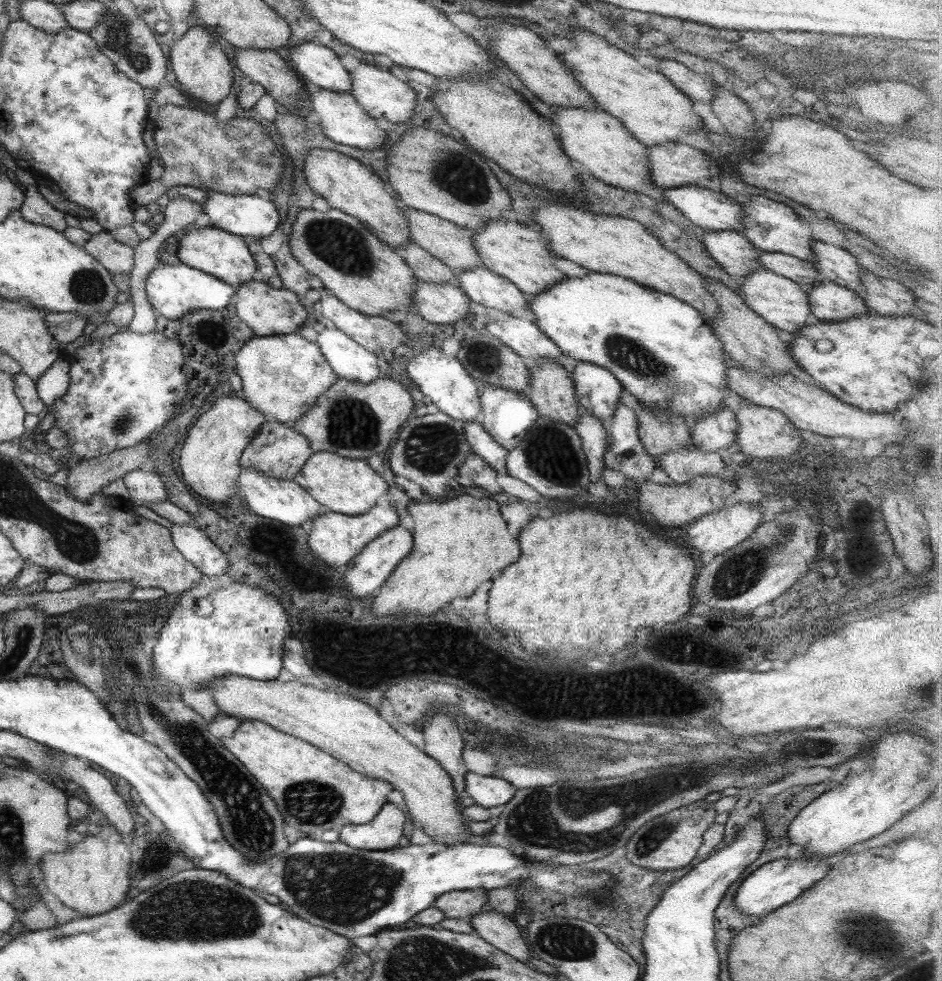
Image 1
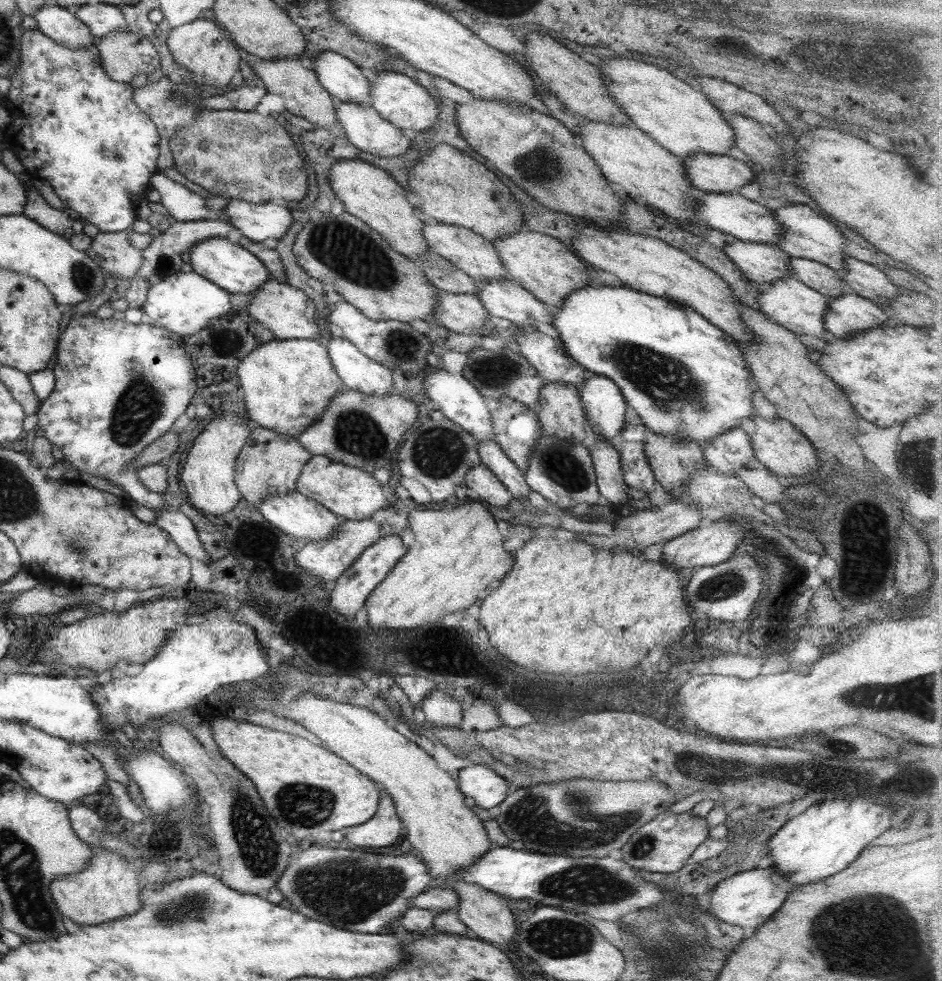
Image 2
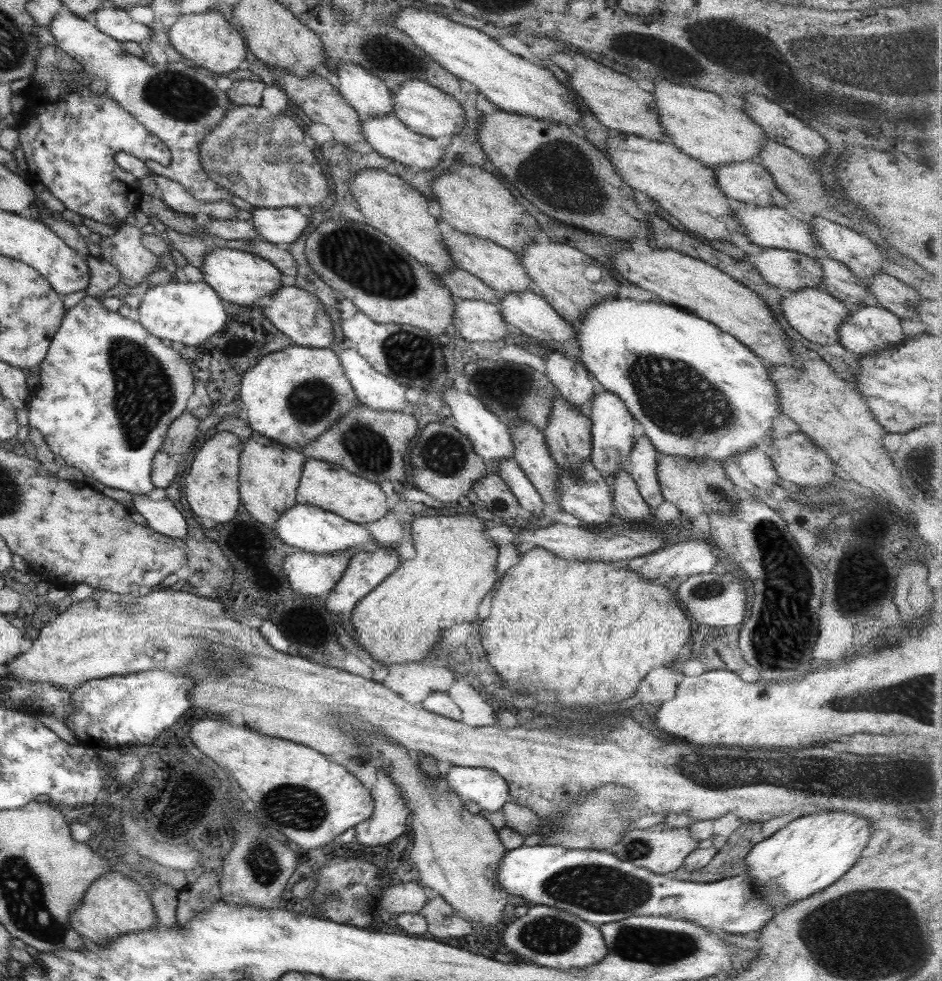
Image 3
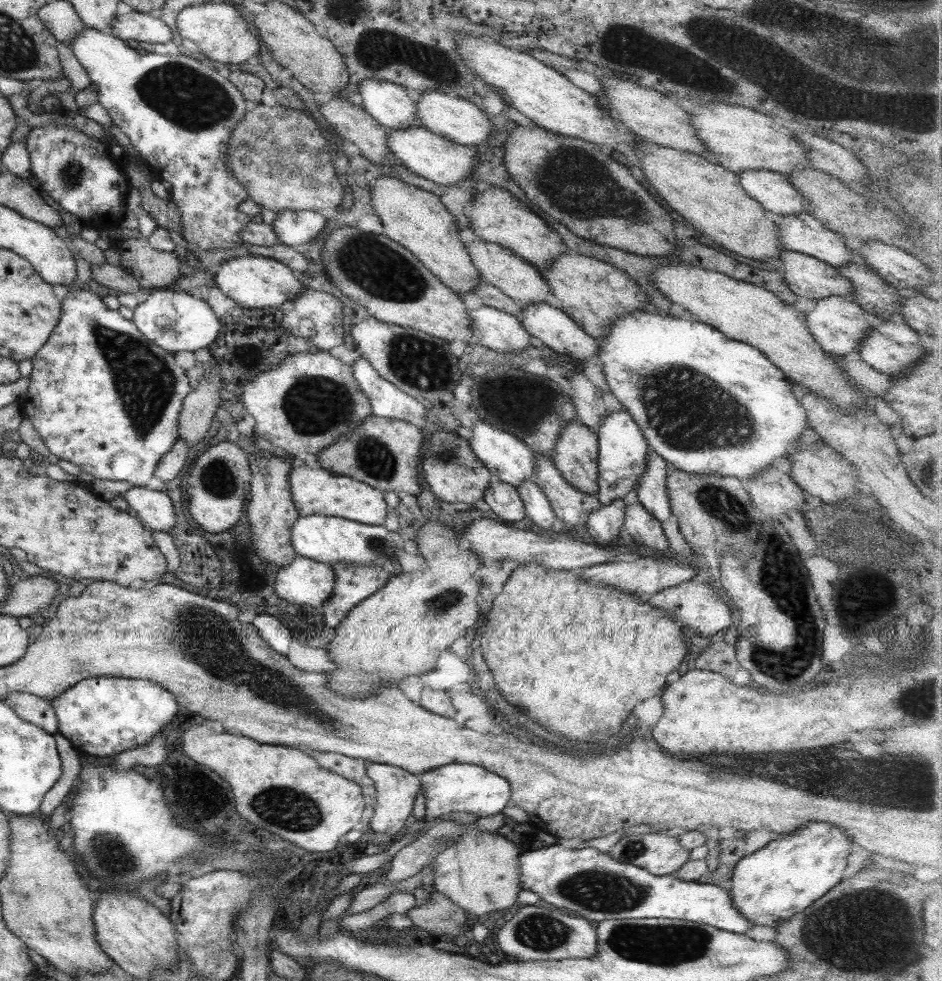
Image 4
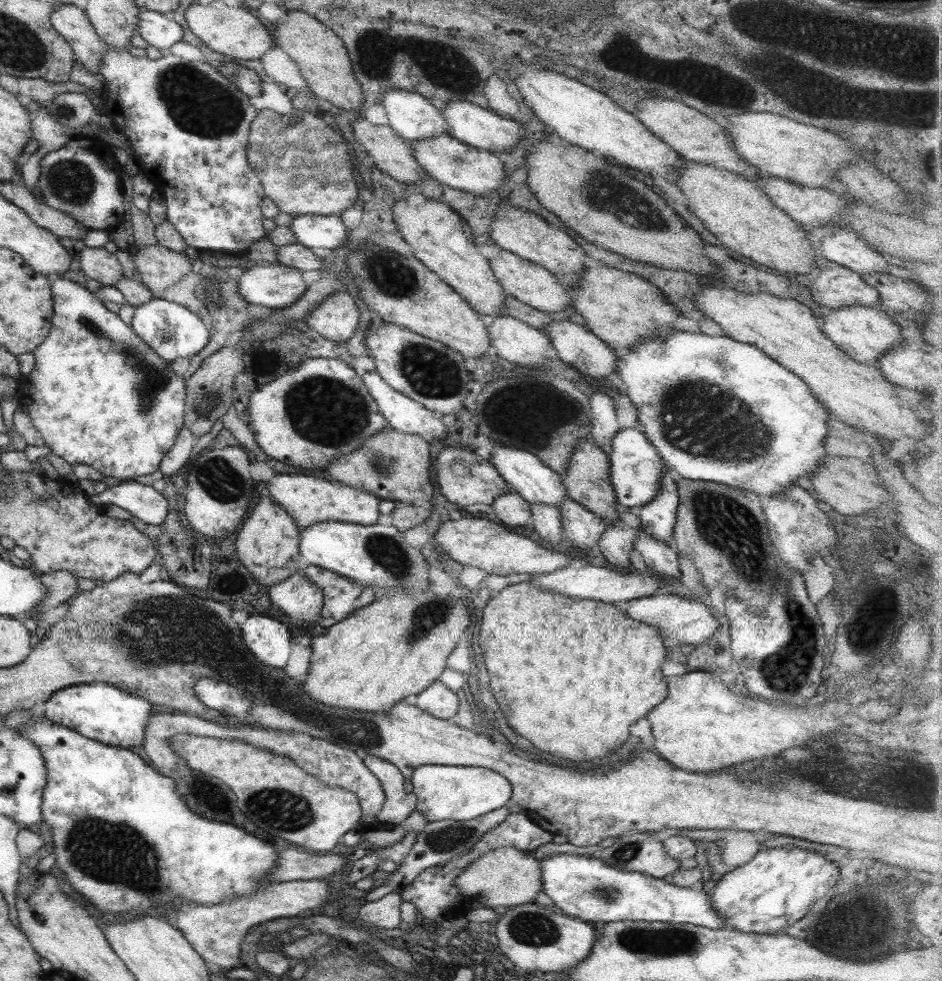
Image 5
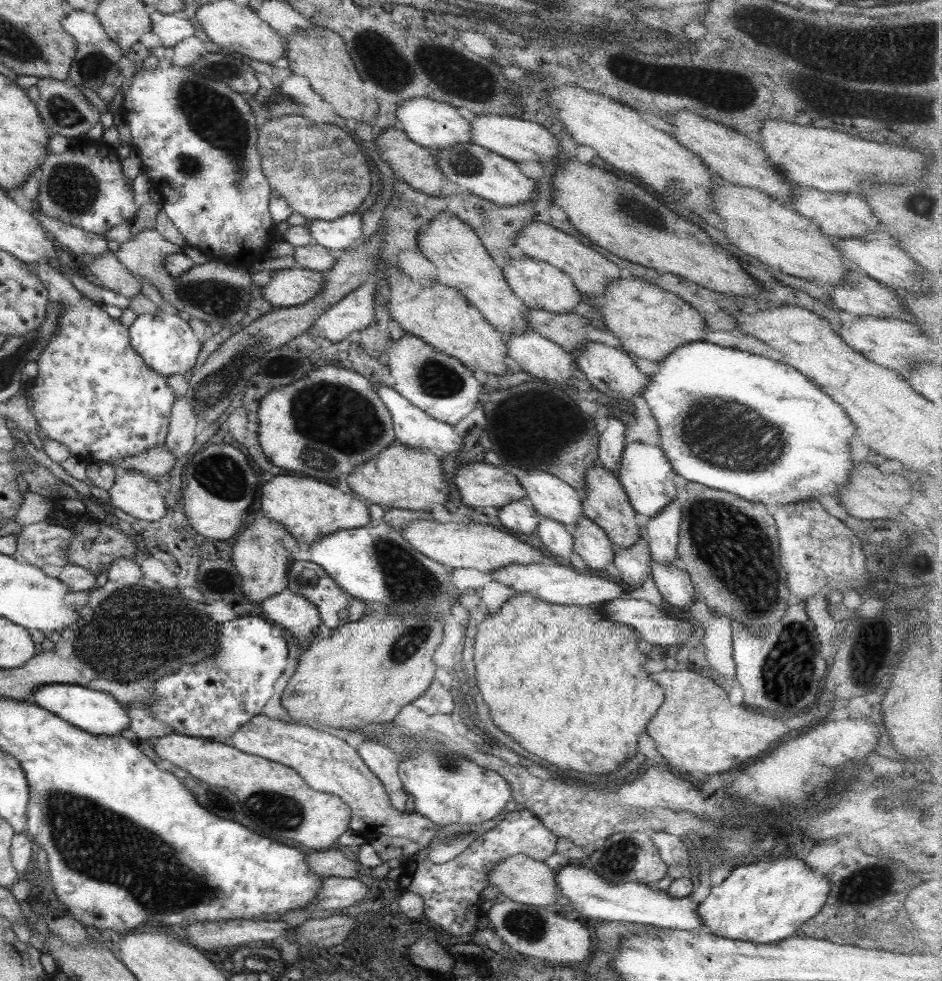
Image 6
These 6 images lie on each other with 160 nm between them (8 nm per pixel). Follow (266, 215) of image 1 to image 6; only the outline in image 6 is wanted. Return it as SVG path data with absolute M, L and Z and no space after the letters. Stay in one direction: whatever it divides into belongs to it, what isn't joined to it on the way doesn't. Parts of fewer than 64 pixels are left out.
M358 212L347 213L331 221L309 220L307 233L314 244L327 251L347 251L347 247L361 236L361 223Z

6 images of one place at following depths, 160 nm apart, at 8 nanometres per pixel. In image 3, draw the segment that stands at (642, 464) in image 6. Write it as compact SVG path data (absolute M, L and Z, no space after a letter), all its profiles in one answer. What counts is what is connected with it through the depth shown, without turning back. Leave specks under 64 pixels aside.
M605 390L594 395L586 414L591 423L592 451L589 459L595 470L609 484L611 483L609 480L621 469L621 462L631 452L634 443L633 418L625 408L623 401L618 396Z

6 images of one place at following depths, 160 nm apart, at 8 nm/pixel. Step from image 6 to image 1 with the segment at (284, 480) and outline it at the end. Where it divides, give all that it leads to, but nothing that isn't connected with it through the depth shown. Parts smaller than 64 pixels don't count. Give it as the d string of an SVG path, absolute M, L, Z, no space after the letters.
M332 452L311 453L292 480L308 492L324 510L345 516L357 516L367 512L388 490L385 480L377 472L373 472L365 464L365 460L351 460Z

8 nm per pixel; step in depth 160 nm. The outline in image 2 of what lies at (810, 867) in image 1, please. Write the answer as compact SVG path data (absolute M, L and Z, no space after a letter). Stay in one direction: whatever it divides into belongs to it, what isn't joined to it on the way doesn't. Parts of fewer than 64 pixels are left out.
M772 868L744 870L721 880L708 892L708 903L704 910L721 922L756 929L772 916L790 892L790 883Z

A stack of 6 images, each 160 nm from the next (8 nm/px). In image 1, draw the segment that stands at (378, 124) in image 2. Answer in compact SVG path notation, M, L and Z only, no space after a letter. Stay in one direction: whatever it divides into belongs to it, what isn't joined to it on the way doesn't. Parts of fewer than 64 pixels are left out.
M307 89L307 98L303 101L312 104L314 112L321 120L320 127L327 138L331 138L337 144L361 148L361 150L375 150L387 147L389 145L387 132L377 127L375 119L371 118L357 104L354 96L347 92L331 92L325 89L319 89L312 93Z

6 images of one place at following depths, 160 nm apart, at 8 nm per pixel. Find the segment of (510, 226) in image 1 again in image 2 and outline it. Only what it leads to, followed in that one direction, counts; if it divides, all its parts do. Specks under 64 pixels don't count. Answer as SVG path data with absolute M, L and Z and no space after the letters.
M519 232L509 237L501 236L491 242L507 278L517 282L536 300L551 310L561 309L561 302L570 292L587 284L584 263L555 238L535 232Z

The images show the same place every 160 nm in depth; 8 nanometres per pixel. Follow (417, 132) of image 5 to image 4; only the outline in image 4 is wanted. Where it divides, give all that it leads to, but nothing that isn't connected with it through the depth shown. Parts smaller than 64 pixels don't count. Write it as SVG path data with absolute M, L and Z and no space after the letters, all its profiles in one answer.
M365 79L358 84L358 94L362 100L361 108L364 108L367 114L386 130L421 126L416 117L418 110L414 105L414 100L407 94L407 91L403 87L385 82L384 80Z

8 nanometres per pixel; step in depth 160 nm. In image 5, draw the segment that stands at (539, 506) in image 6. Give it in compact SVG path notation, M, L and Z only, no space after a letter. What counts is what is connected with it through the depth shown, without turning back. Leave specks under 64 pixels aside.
M495 444L495 453L488 460L496 469L501 478L506 482L509 490L517 493L531 504L547 504L559 508L566 490L560 476L547 468L532 452L524 448L503 448Z

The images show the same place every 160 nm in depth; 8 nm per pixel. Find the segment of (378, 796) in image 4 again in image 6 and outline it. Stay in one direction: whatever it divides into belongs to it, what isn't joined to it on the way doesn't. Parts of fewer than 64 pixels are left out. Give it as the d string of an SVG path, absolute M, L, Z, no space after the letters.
M363 740L357 746L356 752L365 766L381 782L391 806L399 812L403 811L404 804L407 802L407 794L397 774L397 765L400 761L398 756L393 754L387 746L381 746L375 740Z

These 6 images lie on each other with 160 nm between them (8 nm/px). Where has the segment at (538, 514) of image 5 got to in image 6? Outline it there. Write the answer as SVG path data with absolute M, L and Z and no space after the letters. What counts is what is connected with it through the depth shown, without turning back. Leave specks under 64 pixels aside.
M540 517L536 530L543 546L551 555L569 560L573 537L560 522Z

